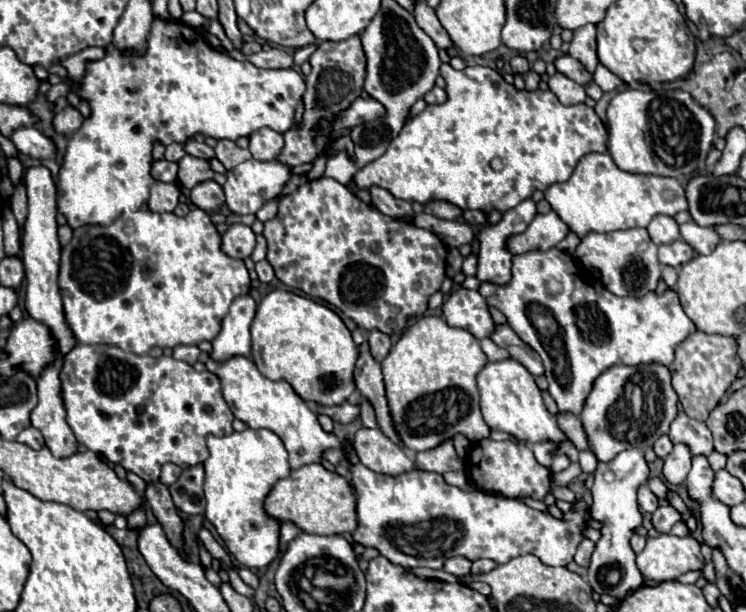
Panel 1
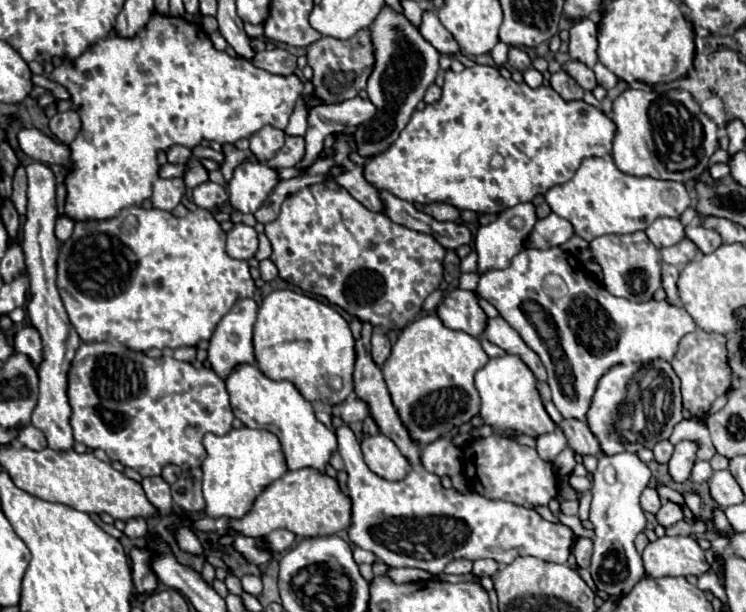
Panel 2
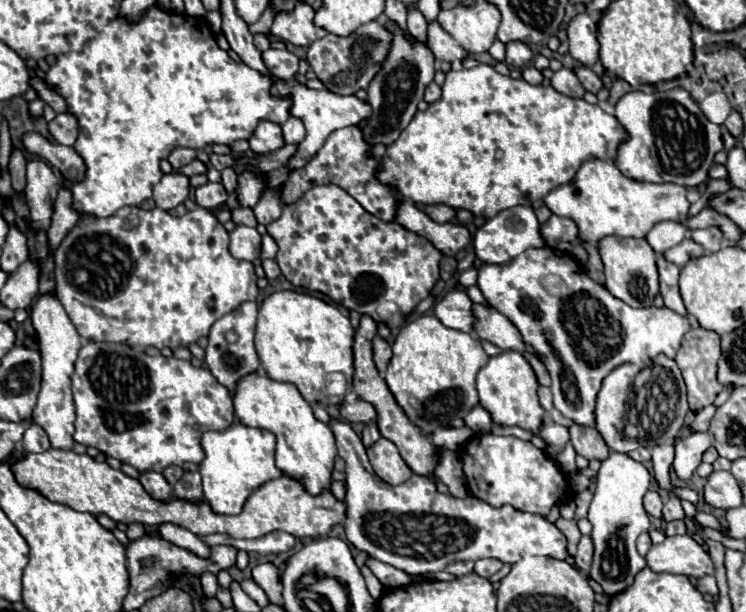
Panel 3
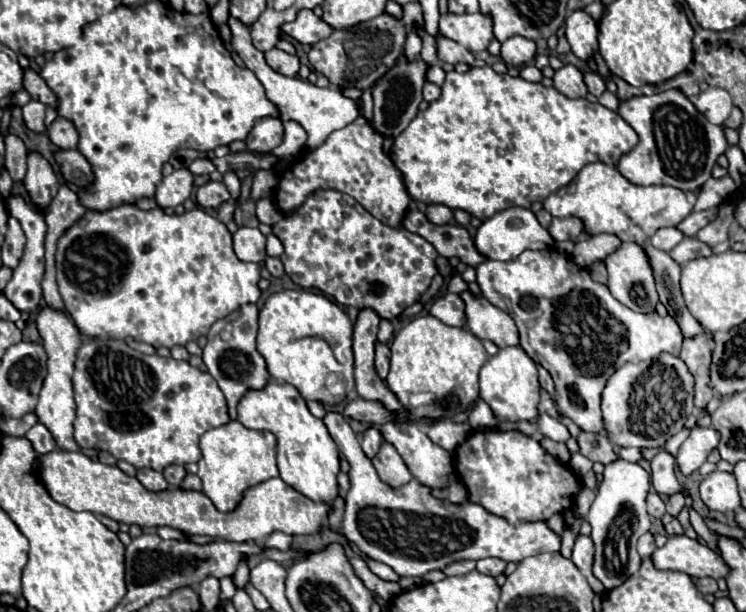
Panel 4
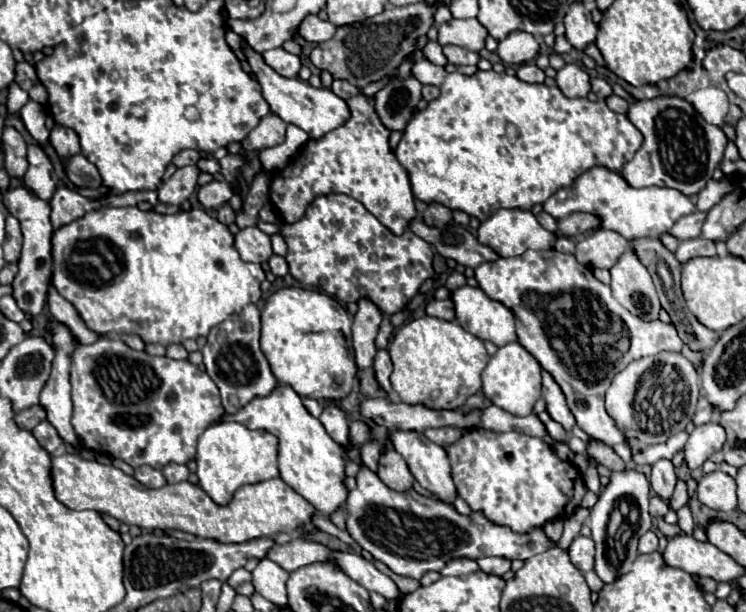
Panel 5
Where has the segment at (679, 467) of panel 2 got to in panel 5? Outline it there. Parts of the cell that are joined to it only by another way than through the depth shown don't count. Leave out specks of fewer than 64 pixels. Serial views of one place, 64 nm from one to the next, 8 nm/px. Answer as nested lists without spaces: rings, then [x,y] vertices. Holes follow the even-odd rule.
[[[718,422],[696,426],[684,446],[688,468],[702,466],[716,450],[722,450],[724,440],[726,440],[726,432]]]

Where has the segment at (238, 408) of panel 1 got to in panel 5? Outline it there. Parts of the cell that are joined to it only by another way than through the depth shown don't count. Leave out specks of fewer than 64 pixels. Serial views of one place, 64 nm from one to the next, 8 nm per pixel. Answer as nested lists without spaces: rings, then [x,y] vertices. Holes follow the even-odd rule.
[[[278,386],[270,396],[254,398],[236,414],[225,412],[221,422],[229,421],[242,422],[248,428],[268,430],[280,440],[280,450],[278,450],[280,478],[290,488],[294,488],[302,498],[306,498],[320,514],[332,516],[332,512],[336,512],[346,504],[348,488],[344,484],[346,480],[344,450],[328,436],[322,422],[302,406],[300,396],[290,386]]]

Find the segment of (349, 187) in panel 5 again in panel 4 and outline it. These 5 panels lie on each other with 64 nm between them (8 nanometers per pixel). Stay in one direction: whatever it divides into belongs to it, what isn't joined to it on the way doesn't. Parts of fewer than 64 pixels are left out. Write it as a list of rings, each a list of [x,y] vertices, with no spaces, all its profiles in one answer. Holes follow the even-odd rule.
[[[362,110],[352,124],[332,132],[322,146],[308,150],[298,162],[294,162],[280,176],[276,184],[274,200],[286,216],[292,216],[300,210],[300,204],[304,204],[304,200],[312,192],[324,188],[332,188],[352,196],[374,218],[378,218],[380,222],[392,228],[402,226],[402,220],[410,208],[410,196],[404,186],[404,176],[396,168],[392,158],[384,152],[384,136],[380,136],[380,132],[372,128],[372,122],[364,116]]]

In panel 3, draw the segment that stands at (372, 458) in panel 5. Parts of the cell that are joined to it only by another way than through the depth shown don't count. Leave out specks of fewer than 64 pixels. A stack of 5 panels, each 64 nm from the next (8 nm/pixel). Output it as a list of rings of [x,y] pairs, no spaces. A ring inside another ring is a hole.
[[[370,422],[370,424],[366,424],[366,428],[362,432],[362,444],[366,448],[370,448],[372,444],[376,444],[376,440],[380,440],[380,432],[378,432],[376,422]]]

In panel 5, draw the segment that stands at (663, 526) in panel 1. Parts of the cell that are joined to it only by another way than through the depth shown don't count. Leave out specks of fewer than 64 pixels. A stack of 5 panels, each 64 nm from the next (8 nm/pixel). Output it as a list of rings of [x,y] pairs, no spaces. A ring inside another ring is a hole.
[[[678,480],[674,496],[670,498],[670,508],[672,510],[680,510],[686,502],[688,502],[688,484],[684,480]]]

